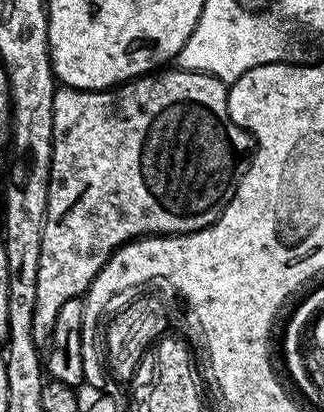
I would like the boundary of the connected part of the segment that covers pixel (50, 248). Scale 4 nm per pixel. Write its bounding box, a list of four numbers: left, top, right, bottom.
[31,70,255,346]

